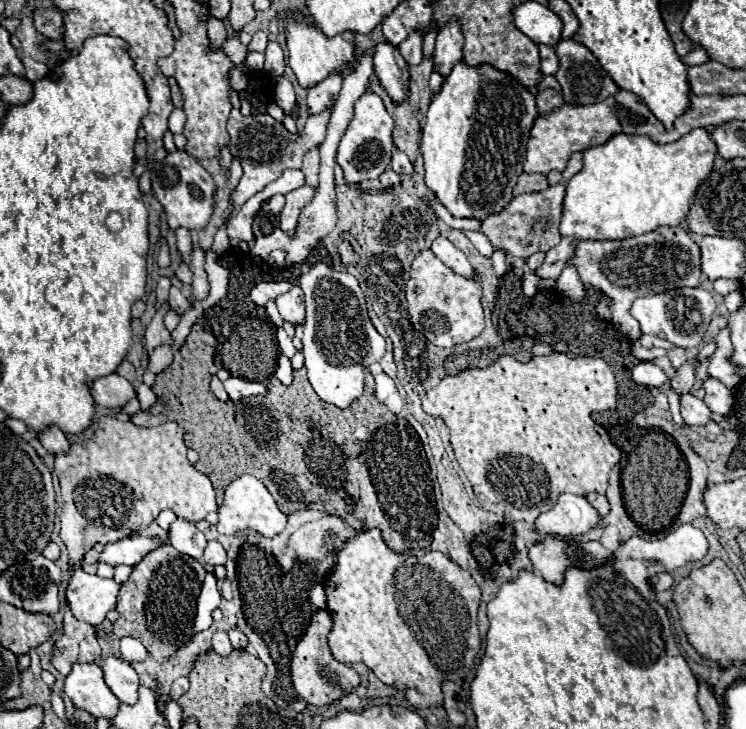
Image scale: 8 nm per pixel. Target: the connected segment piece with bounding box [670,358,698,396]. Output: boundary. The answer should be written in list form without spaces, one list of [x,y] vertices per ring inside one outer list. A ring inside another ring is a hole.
[[[692,358],[692,360],[688,360],[678,372],[676,372],[676,376],[670,380],[670,388],[678,394],[678,396],[682,396],[682,394],[686,394],[686,392],[690,392],[692,390],[692,386],[694,386],[694,370],[696,370],[696,358]]]

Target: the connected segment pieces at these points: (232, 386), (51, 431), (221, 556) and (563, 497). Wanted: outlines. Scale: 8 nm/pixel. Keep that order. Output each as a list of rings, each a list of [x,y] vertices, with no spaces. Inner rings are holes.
[[[230,376],[226,382],[223,382],[223,386],[230,400],[242,400],[242,398],[250,398],[250,396],[266,396],[268,394],[266,384],[242,380],[236,376]]]
[[[48,428],[46,432],[42,432],[40,442],[42,442],[42,446],[44,446],[50,454],[54,454],[54,456],[58,456],[58,454],[68,454],[68,450],[70,450],[68,438],[66,438],[58,428]]]
[[[216,540],[208,542],[208,546],[206,546],[206,550],[204,550],[204,562],[214,564],[214,566],[226,562],[226,552],[224,552],[224,548],[222,548],[220,542],[216,542]]]
[[[560,494],[558,502],[548,512],[542,512],[536,518],[534,530],[538,534],[568,538],[568,536],[586,534],[590,528],[598,524],[598,520],[600,518],[596,510],[588,504],[584,496]]]

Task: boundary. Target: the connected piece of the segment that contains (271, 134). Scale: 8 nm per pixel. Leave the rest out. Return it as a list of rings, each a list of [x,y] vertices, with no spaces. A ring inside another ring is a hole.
[[[232,110],[230,118],[228,118],[228,134],[230,134],[230,154],[234,160],[240,162],[244,174],[238,182],[238,186],[232,190],[230,194],[230,202],[232,202],[232,212],[230,216],[224,220],[224,224],[218,228],[216,236],[214,236],[214,242],[212,242],[212,250],[216,254],[224,254],[226,250],[230,250],[230,238],[226,234],[226,226],[228,226],[228,220],[234,218],[242,204],[254,196],[256,192],[260,192],[266,184],[278,180],[282,176],[284,170],[288,168],[302,168],[302,158],[308,150],[312,148],[318,148],[326,136],[326,126],[328,126],[328,118],[330,118],[330,112],[332,110],[326,110],[318,116],[310,116],[306,120],[306,128],[302,132],[296,132],[296,134],[290,134],[290,132],[284,132],[284,124],[274,120],[270,114],[256,114],[256,116],[242,116],[240,110]]]

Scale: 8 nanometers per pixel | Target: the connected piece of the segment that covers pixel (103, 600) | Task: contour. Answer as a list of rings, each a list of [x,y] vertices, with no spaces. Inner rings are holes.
[[[78,568],[68,582],[66,600],[74,616],[98,626],[104,622],[106,614],[116,608],[118,590],[120,584],[114,578],[100,578],[98,574],[86,574]]]

